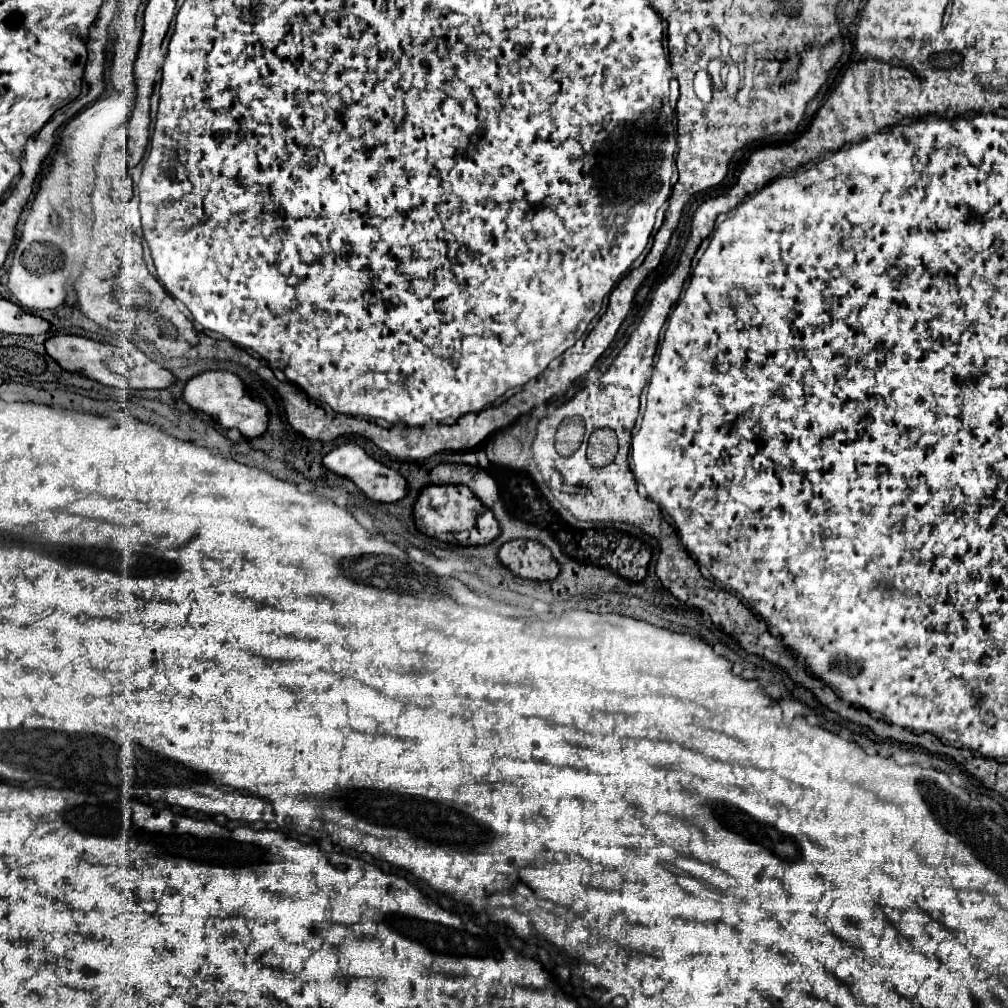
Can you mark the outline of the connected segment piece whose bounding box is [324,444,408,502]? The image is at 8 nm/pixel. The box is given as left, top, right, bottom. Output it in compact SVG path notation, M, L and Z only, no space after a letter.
M344 444L336 450L332 450L330 454L324 456L324 466L340 476L346 476L350 480L354 480L354 484L372 500L378 500L378 502L396 502L396 500L402 500L408 492L408 486L406 486L406 480L392 468L376 462L374 458L370 458L360 446L356 444Z

